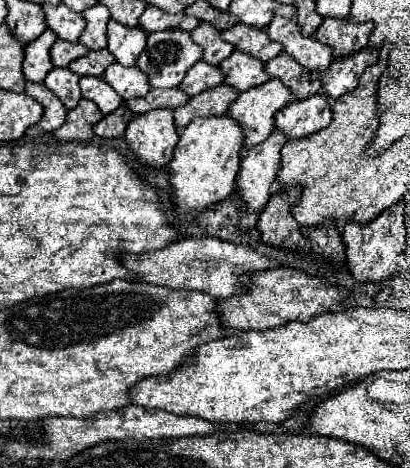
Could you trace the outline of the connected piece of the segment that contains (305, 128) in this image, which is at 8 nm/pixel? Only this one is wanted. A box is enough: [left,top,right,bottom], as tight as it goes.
[275,94,331,140]

